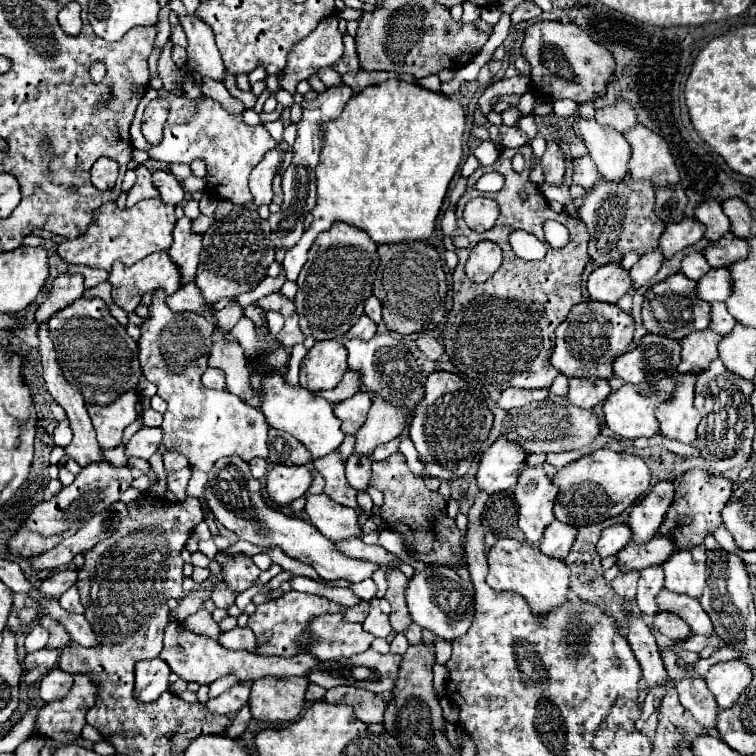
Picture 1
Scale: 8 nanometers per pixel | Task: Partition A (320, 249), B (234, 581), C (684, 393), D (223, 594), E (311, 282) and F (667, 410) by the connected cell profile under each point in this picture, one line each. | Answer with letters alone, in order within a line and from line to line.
A E
B
C F
D

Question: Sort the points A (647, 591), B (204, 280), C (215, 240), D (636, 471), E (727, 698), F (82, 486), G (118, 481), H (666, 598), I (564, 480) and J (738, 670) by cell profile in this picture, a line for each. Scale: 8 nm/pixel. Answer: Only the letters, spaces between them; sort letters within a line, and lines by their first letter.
A
B C
D I
E J
F G
H

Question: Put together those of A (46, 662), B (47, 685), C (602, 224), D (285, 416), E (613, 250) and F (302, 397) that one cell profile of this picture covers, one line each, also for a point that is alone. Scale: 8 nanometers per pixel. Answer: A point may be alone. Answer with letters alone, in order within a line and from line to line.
A
B
C E
D F

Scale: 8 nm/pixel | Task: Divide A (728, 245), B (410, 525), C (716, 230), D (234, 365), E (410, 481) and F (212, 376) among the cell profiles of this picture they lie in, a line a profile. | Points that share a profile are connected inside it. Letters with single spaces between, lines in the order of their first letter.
A
B E
C
D
F

